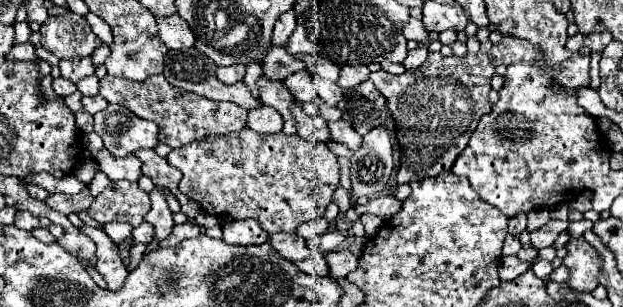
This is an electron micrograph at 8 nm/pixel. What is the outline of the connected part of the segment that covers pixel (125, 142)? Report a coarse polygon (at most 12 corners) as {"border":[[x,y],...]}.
{"border":[[122,104],[96,112],[112,156],[158,144],[158,124]]}

